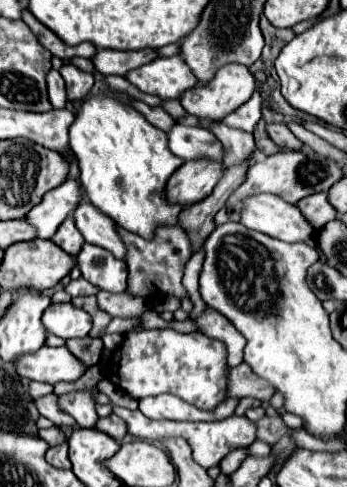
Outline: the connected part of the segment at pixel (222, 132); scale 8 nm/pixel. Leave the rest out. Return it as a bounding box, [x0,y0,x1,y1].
[209,121,255,167]

